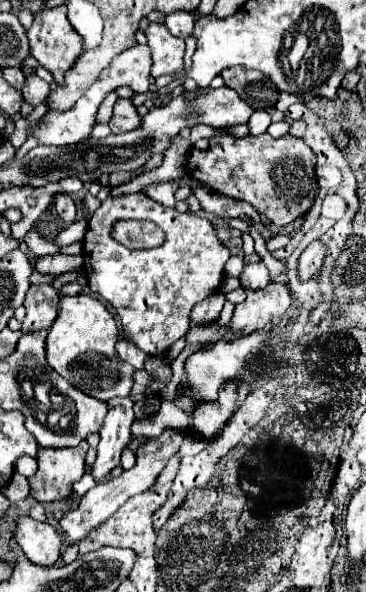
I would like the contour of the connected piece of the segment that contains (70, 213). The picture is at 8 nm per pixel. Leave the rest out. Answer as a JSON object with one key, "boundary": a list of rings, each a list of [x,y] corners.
{"boundary":[[[65,190],[55,192],[55,210],[57,210],[57,214],[59,214],[59,218],[63,222],[77,218],[77,206],[75,206],[75,202],[71,200],[71,196]]]}

